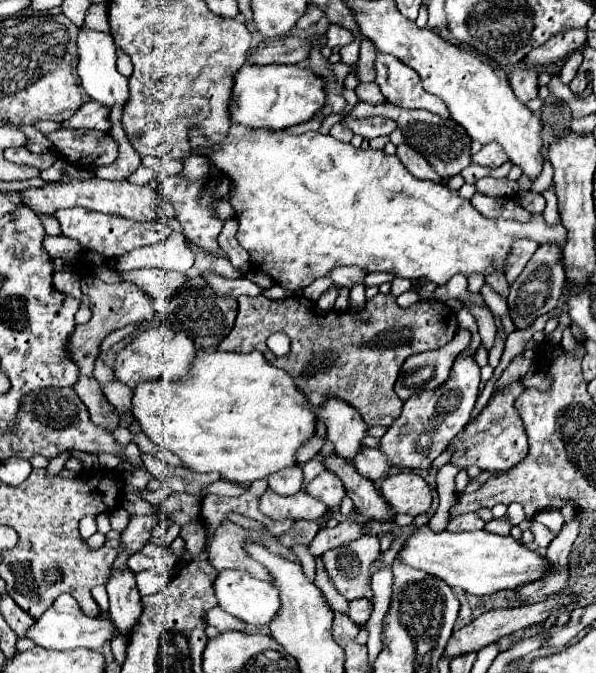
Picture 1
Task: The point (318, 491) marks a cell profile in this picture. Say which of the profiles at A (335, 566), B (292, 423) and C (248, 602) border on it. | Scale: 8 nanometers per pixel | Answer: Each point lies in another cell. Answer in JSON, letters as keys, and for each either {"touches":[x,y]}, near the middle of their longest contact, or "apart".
{"A":"apart","B":"apart","C":"apart"}

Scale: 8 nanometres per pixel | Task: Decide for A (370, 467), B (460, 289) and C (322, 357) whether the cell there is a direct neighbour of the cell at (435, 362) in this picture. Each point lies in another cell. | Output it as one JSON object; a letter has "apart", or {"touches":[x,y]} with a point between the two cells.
{"A":"apart","B":"apart","C":{"touches":[415,353]}}

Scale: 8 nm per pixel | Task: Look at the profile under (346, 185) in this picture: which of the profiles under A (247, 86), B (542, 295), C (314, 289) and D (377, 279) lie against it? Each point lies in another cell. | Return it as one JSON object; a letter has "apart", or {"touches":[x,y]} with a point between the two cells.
{"A":{"touches":[257,128]},"B":{"touches":[556,244]},"C":{"touches":[314,280]},"D":{"touches":[384,271]}}

